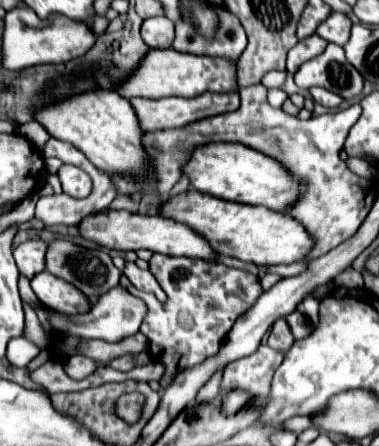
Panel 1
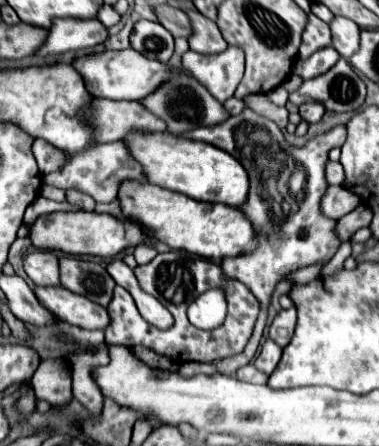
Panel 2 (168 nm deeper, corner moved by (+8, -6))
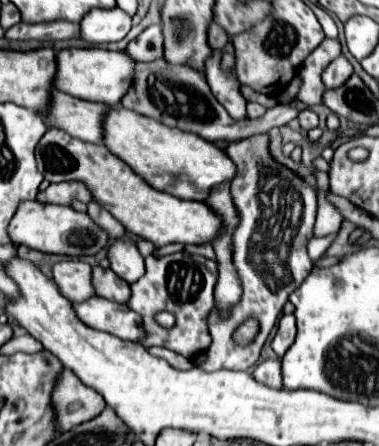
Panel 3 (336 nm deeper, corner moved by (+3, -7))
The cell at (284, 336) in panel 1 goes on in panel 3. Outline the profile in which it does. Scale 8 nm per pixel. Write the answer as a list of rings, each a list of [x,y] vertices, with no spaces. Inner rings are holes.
[[[265,360],[265,362],[261,362],[251,372],[251,376],[257,382],[261,382],[261,384],[265,384],[269,388],[277,388],[277,390],[283,388],[283,382],[281,382],[281,362],[279,360]]]

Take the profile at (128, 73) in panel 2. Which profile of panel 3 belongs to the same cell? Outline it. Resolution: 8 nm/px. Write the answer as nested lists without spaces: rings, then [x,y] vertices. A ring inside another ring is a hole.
[[[67,48],[55,54],[57,72],[53,86],[65,94],[71,94],[89,102],[103,102],[115,106],[133,82],[133,60],[125,52],[109,52],[101,48]]]

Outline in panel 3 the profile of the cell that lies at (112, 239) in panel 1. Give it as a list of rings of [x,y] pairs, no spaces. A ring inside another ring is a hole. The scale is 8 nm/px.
[[[25,200],[19,204],[15,216],[7,226],[7,234],[11,244],[15,246],[25,244],[45,254],[67,254],[67,256],[97,254],[107,244],[109,238],[105,236],[105,230],[97,228],[97,224],[93,224],[93,220],[87,214],[77,212],[71,206],[41,204],[39,200]]]

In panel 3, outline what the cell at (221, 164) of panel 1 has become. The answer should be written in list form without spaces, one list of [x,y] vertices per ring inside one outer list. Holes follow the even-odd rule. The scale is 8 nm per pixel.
[[[121,104],[111,106],[103,118],[103,144],[121,158],[125,164],[133,168],[147,184],[155,190],[167,192],[181,200],[205,200],[209,190],[225,180],[233,180],[237,168],[223,150],[215,144],[203,140],[201,136],[193,136],[191,132],[181,132],[169,128],[153,118],[145,118]]]

